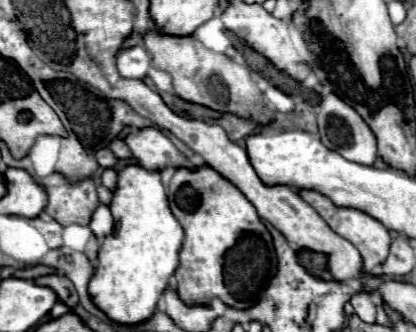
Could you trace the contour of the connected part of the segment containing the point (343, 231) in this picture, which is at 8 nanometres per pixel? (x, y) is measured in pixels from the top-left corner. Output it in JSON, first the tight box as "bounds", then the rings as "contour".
{"bounds":[298,189,392,271],"contour":[[[298,189],[298,195],[316,209],[316,213],[330,225],[330,229],[334,233],[338,233],[340,237],[348,239],[362,255],[362,261],[364,261],[364,271],[372,271],[374,267],[382,265],[384,259],[388,257],[388,249],[390,249],[390,243],[392,243],[392,237],[388,233],[388,229],[374,217],[370,217],[368,213],[360,211],[360,209],[352,209],[352,207],[336,207],[326,195],[318,193],[318,191],[312,191],[312,189]]]}

